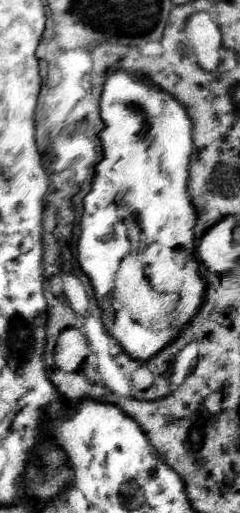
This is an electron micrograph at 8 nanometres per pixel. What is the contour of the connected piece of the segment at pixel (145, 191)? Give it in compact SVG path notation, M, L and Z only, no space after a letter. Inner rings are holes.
M111 71L105 81L103 95L101 95L101 119L105 121L105 129L99 133L103 143L103 161L97 165L97 173L93 179L93 187L89 195L83 199L85 213L81 217L81 235L79 235L79 265L83 273L89 277L95 297L103 309L103 323L107 331L117 339L123 351L139 361L147 361L155 357L165 345L177 339L179 327L187 325L201 309L207 281L199 271L199 263L195 259L195 235L193 227L197 223L197 211L191 203L187 193L187 179L189 179L189 163L193 157L193 139L191 139L191 119L187 111L173 99L169 93L161 91L159 87L135 79L127 71ZM129 221L135 221L141 229L139 237L139 261L145 263L145 275L151 279L155 291L173 291L179 295L179 309L177 319L171 329L153 331L143 327L141 323L133 321L129 313L117 303L113 297L115 287L115 273L119 269L121 259L131 251L131 243L127 237Z

